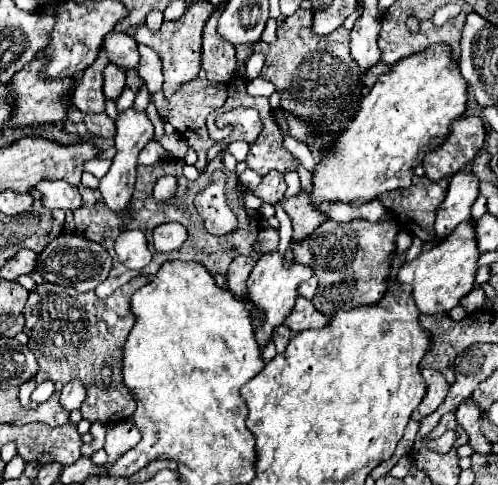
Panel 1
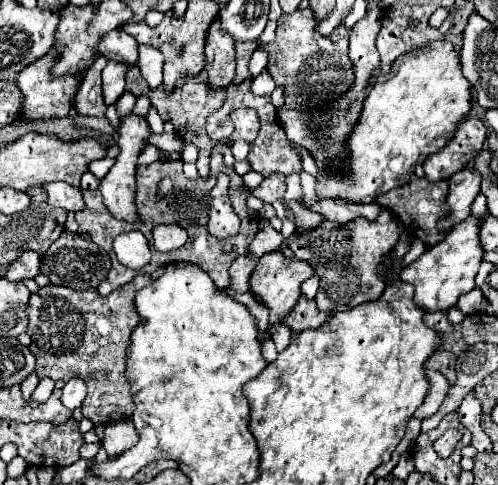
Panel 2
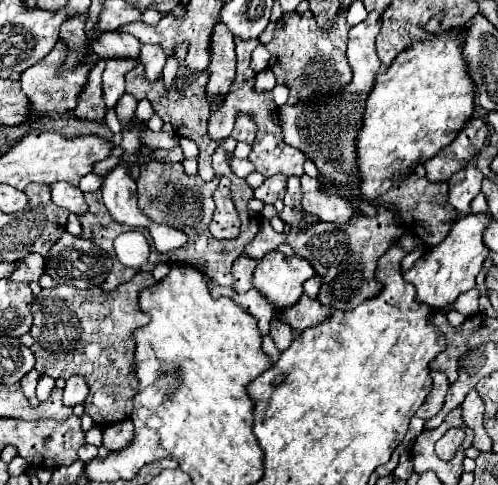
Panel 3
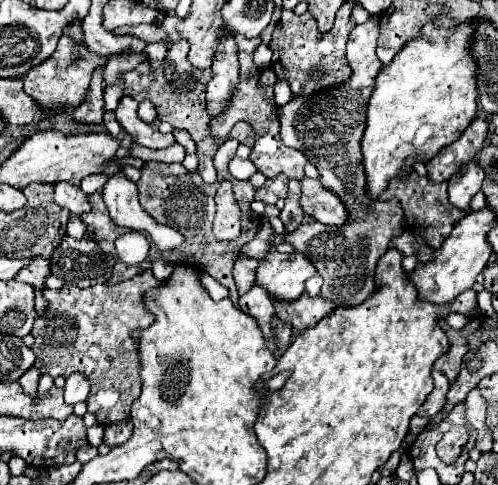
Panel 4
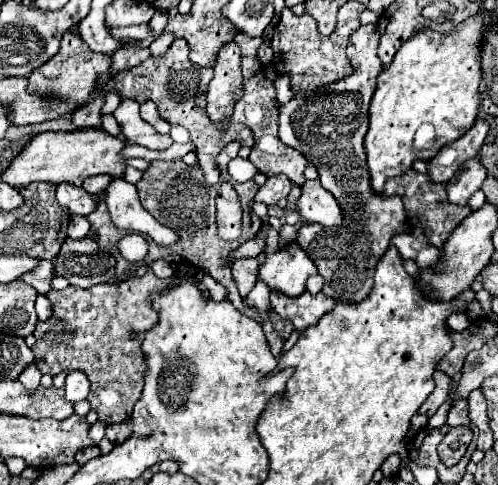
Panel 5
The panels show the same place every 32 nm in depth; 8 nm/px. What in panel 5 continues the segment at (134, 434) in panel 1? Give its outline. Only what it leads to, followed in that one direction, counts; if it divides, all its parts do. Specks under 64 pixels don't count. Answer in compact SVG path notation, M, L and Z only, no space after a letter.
M128 420L128 422L122 422L122 424L112 424L112 426L108 426L108 430L105 431L105 436L110 438L114 444L122 444L130 434L132 434L132 424L130 424L130 420Z

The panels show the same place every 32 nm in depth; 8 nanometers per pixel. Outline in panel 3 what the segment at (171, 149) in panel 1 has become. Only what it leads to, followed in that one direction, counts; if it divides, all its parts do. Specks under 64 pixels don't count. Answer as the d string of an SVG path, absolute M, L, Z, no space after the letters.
M144 124L144 136L140 138L144 140L144 146L155 149L170 150L179 146L179 137L174 132L162 132L162 134L154 134L146 124Z

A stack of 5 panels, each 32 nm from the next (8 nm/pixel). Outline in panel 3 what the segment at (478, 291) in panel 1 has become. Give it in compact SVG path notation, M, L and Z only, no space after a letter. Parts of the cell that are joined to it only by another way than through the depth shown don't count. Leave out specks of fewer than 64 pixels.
M472 288L466 294L460 294L460 298L454 304L450 304L448 308L442 308L438 312L448 314L450 310L458 310L462 314L476 314L478 312L478 296L480 296L480 292L476 288Z

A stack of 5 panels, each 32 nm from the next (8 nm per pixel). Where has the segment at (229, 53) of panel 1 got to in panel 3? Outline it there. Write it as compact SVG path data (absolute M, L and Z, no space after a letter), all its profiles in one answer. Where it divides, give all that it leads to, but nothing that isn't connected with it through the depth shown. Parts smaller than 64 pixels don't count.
M218 24L212 36L212 62L208 66L210 82L206 86L208 100L212 104L224 102L234 78L236 78L236 52L234 52L234 36Z

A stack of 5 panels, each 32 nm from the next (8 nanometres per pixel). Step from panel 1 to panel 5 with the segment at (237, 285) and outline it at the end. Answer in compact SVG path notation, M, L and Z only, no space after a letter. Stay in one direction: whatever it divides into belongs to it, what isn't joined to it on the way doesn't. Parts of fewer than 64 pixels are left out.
M240 258L232 264L232 278L240 290L240 296L246 296L254 288L258 280L258 268L260 262L254 258Z

